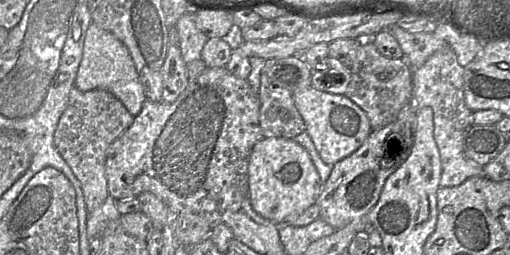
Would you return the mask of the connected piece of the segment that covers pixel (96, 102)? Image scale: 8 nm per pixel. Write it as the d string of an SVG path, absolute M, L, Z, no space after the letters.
M75 85L70 91L67 107L54 132L54 145L79 180L88 213L99 208L109 196L105 174L106 152L113 141L132 125L134 118L123 103L106 90L81 91Z

